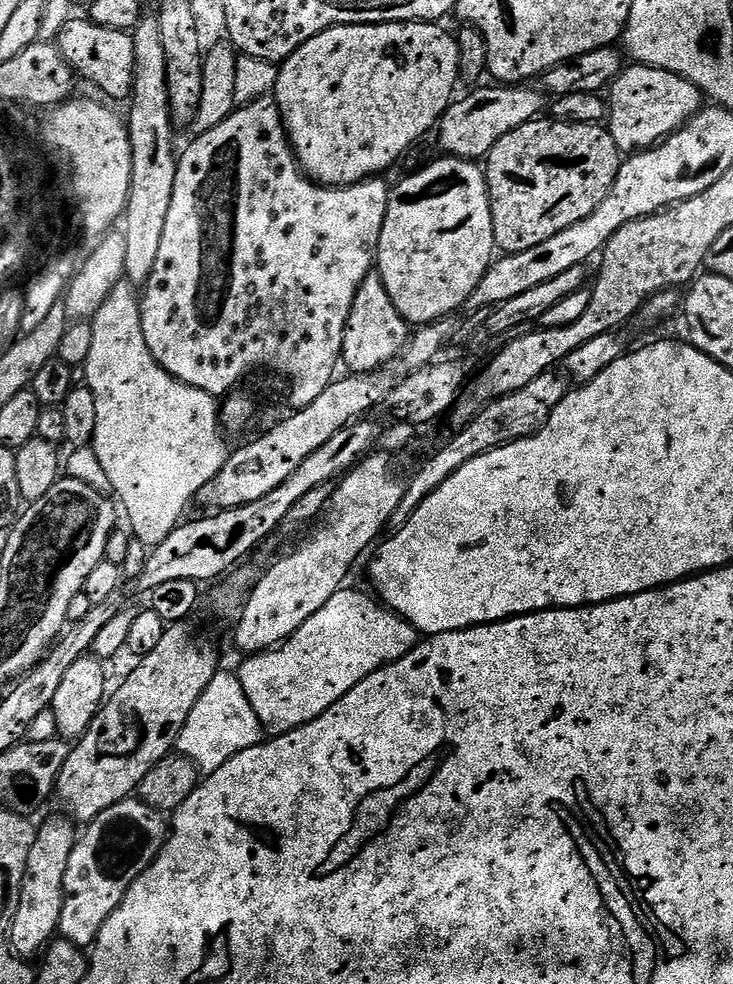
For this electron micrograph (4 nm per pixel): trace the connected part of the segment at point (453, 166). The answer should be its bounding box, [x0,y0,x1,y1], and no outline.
[376,158,496,326]

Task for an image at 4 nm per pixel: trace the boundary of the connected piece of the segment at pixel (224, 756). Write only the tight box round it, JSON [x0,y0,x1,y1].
[175,671,254,776]

